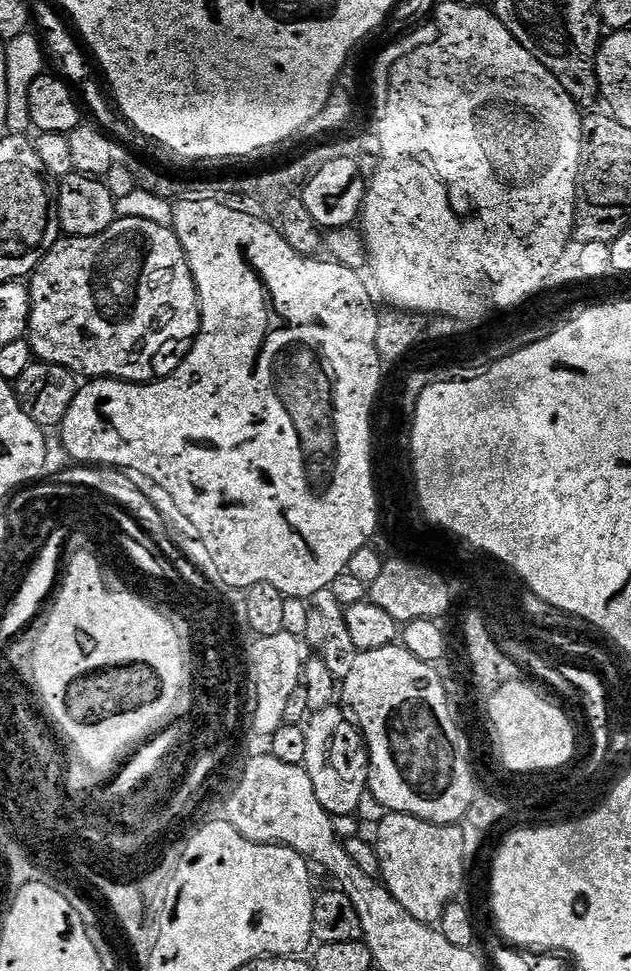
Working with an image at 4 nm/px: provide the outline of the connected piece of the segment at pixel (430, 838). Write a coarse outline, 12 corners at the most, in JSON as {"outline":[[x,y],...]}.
{"outline":[[405,812],[380,824],[382,883],[435,925],[464,888],[463,827]]}

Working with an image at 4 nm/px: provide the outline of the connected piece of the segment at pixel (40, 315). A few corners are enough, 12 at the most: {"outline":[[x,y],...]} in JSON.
{"outline":[[167,228],[61,239],[26,352],[81,386],[184,373],[200,307]]}

